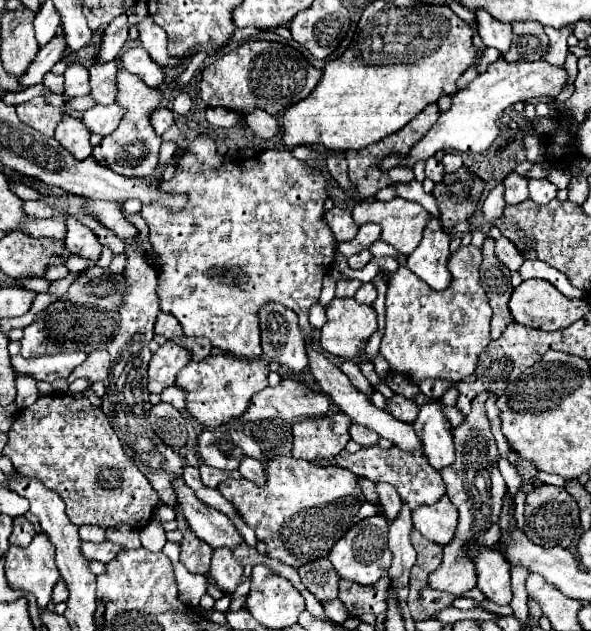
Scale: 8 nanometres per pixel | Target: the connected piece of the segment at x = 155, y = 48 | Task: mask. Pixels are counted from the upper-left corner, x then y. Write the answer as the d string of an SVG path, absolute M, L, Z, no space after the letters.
M146 16L146 20L140 20L136 24L136 28L140 32L140 40L144 44L144 50L150 54L150 58L156 64L170 66L170 68L182 64L182 60L168 56L168 52L166 52L166 32L158 24L154 24L154 20L150 20L150 16Z

